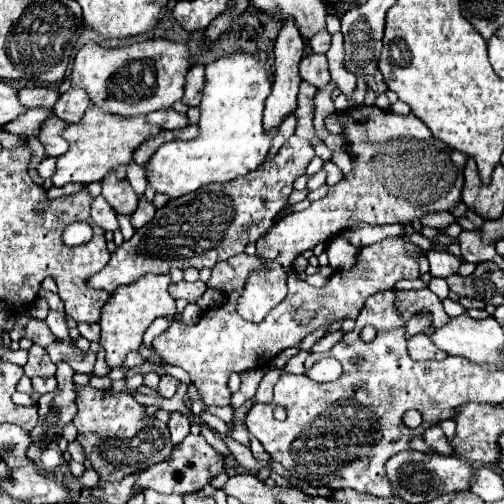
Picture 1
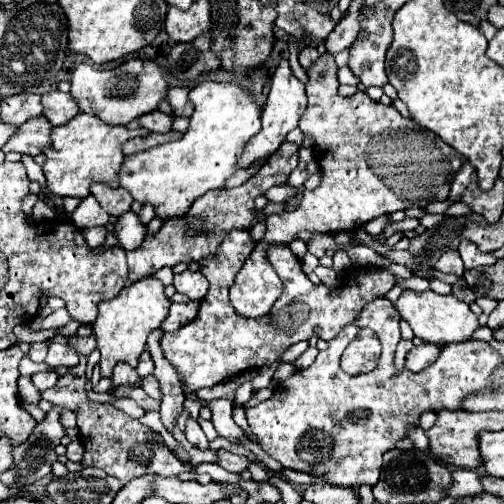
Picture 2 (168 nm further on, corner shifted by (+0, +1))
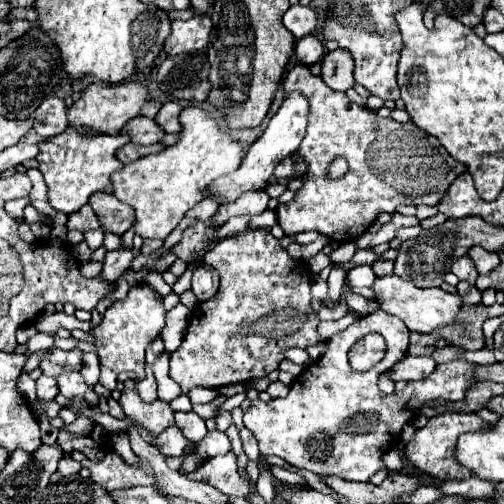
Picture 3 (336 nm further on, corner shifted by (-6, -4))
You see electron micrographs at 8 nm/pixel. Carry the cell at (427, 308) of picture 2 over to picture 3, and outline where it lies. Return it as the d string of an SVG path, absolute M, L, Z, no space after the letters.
M396 274L376 278L376 282L372 284L372 292L374 292L374 300L380 304L380 310L398 316L410 332L420 332L420 334L428 334L440 326L454 322L462 304L462 298L458 294L448 294L442 288L418 288L412 282L398 278Z

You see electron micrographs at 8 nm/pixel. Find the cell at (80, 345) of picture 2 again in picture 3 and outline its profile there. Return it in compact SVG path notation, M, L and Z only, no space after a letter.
M86 352L86 354L84 354L84 364L82 364L80 374L82 374L82 378L84 378L84 382L86 382L88 386L92 386L92 388L96 386L98 374L100 374L100 362L98 362L96 352Z

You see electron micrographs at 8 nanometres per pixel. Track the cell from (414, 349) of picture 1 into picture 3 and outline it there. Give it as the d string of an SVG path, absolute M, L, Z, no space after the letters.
M406 354L406 358L394 364L386 374L392 382L410 382L410 380L422 380L430 376L434 368L436 368L436 362L430 356Z

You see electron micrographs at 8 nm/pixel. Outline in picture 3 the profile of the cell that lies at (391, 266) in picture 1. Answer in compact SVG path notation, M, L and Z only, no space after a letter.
M246 230L232 238L216 242L206 254L204 264L212 266L220 274L220 288L214 298L198 304L192 310L190 324L180 348L170 360L170 378L188 394L196 386L220 388L234 382L258 380L272 370L278 370L284 352L292 346L308 348L320 342L318 336L318 316L310 308L310 276L308 268L292 260L286 250L280 248L280 240L270 234L270 230Z

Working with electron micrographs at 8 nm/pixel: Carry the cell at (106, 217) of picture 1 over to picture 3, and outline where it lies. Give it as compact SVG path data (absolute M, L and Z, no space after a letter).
M86 204L86 206L82 206L78 212L74 212L74 214L70 214L70 216L68 216L66 228L68 228L68 230L88 232L88 230L98 230L98 228L100 228L100 224L98 224L98 218L94 216L92 208Z

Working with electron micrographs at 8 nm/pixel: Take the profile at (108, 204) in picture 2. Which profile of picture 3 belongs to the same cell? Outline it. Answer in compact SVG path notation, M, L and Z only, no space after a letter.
M96 192L88 200L90 208L100 220L100 226L104 232L112 232L116 236L122 236L132 224L134 224L134 210L126 204L122 204L114 194Z

